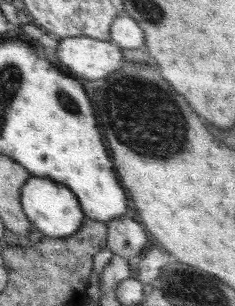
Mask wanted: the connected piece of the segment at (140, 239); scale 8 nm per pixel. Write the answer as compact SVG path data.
M115 217L107 222L106 245L114 256L130 260L148 247L146 233L132 218Z

